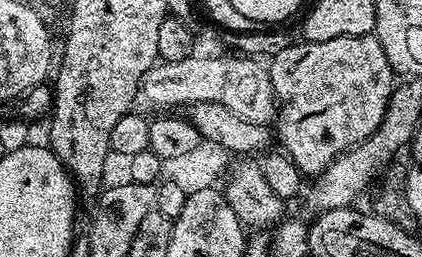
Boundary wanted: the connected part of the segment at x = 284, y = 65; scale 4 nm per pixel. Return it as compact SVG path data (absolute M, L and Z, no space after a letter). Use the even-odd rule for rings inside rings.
M372 34L330 38L330 42L299 43L286 45L272 64L267 65L278 105L274 132L280 135L279 147L284 155L289 156L305 177L315 178L342 153L356 147L380 127L394 87L394 73L382 46Z

